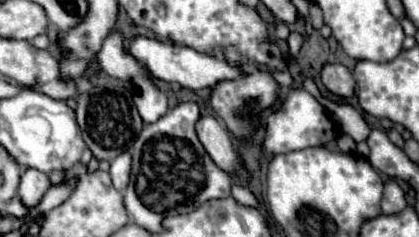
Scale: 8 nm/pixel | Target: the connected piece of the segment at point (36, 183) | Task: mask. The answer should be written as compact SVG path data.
M34 168L24 170L20 176L20 186L18 186L18 198L26 208L34 208L40 204L44 198L46 190L50 188L50 180L44 172L34 172Z

